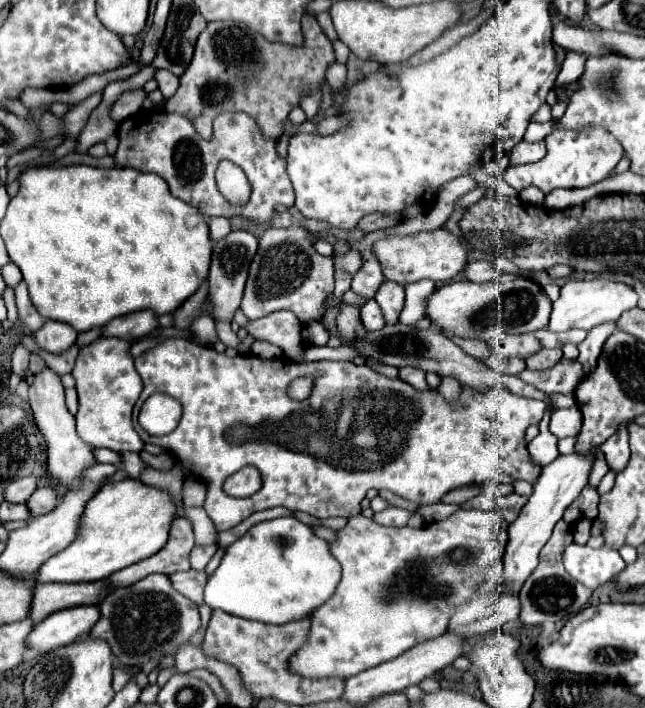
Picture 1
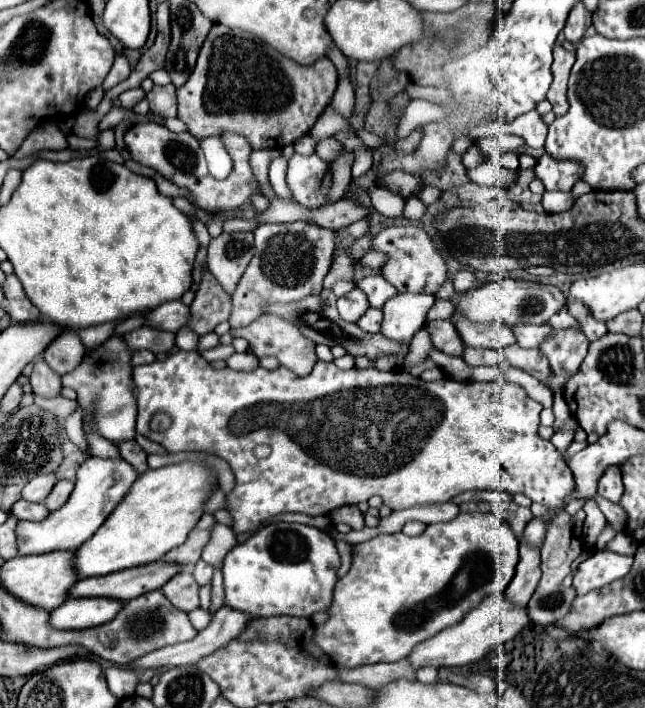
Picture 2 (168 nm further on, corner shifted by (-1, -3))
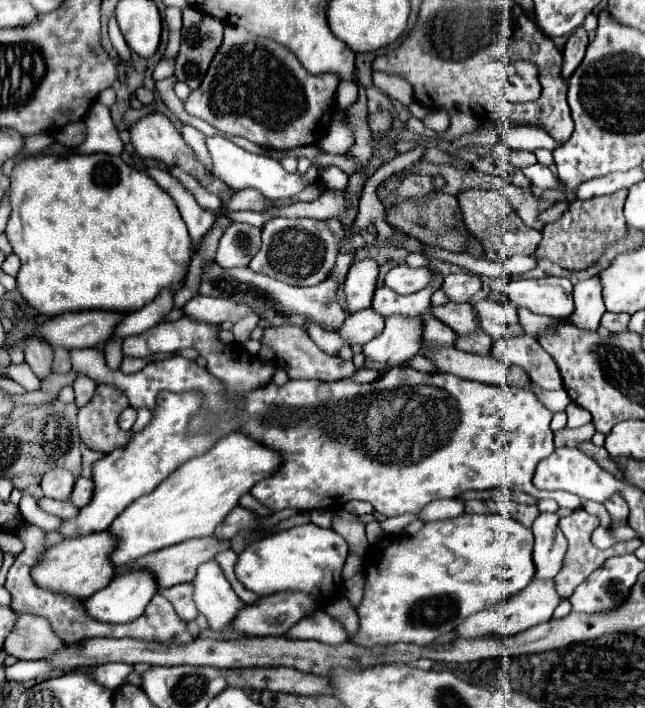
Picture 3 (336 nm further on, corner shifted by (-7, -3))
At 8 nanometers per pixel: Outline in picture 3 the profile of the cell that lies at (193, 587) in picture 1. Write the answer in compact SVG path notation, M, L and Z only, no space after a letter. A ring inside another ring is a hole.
M181 583L181 585L175 585L171 589L161 589L161 593L173 603L177 615L183 617L185 621L193 621L199 615L199 611L195 609L191 583Z

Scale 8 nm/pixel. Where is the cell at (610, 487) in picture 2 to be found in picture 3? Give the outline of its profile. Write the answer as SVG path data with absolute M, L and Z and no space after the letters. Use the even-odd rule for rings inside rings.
M617 493L615 497L609 497L603 505L605 505L607 511L611 513L613 525L619 525L619 521L627 519L627 515L629 515L629 505L627 505L627 501L623 501L623 497L621 497L619 493Z

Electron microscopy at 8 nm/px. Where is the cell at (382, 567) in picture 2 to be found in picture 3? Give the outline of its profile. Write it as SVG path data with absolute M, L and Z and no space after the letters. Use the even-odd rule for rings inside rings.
M463 513L455 519L425 523L423 529L415 535L393 535L381 539L365 553L365 589L363 599L357 607L359 629L355 635L349 637L349 641L363 647L395 643L429 645L439 635L453 631L469 615L499 605L509 595L525 589L535 575L531 551L531 529L499 513Z

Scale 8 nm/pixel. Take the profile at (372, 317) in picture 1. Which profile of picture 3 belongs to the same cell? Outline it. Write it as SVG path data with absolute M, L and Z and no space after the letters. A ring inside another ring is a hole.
M363 309L355 315L349 315L345 325L339 329L339 335L349 345L365 345L373 337L377 337L383 331L383 317L375 313L373 309Z

